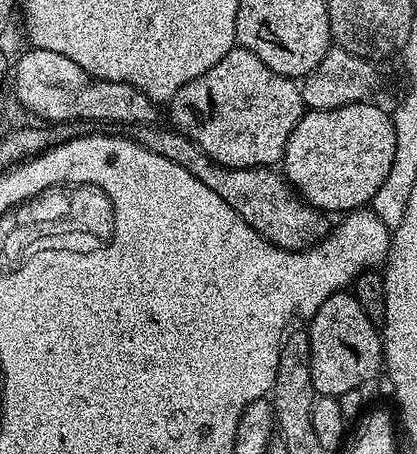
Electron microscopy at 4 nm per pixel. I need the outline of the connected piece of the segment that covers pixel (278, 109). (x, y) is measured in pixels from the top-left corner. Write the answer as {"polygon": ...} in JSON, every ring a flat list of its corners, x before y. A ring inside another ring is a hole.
{"polygon":[[238,46,231,48,217,66,209,66,205,74,181,86,169,107,174,127,196,140,213,162,226,168,278,165,289,134,305,111,300,85,292,77,269,70,257,54]]}

